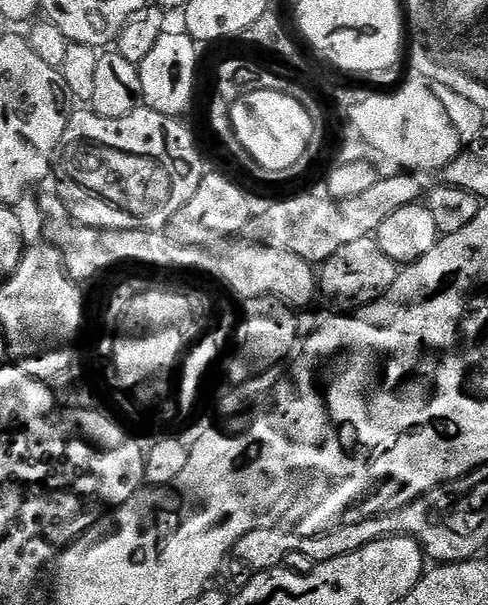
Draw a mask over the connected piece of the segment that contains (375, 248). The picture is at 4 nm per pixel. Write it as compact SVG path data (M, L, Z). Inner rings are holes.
M373 236L355 239L345 247L340 247L336 255L321 262L316 273L318 293L326 300L331 314L350 315L355 309L371 305L384 291L388 291L388 287L396 283L399 268L399 262L388 259L388 255L380 251L380 243Z

